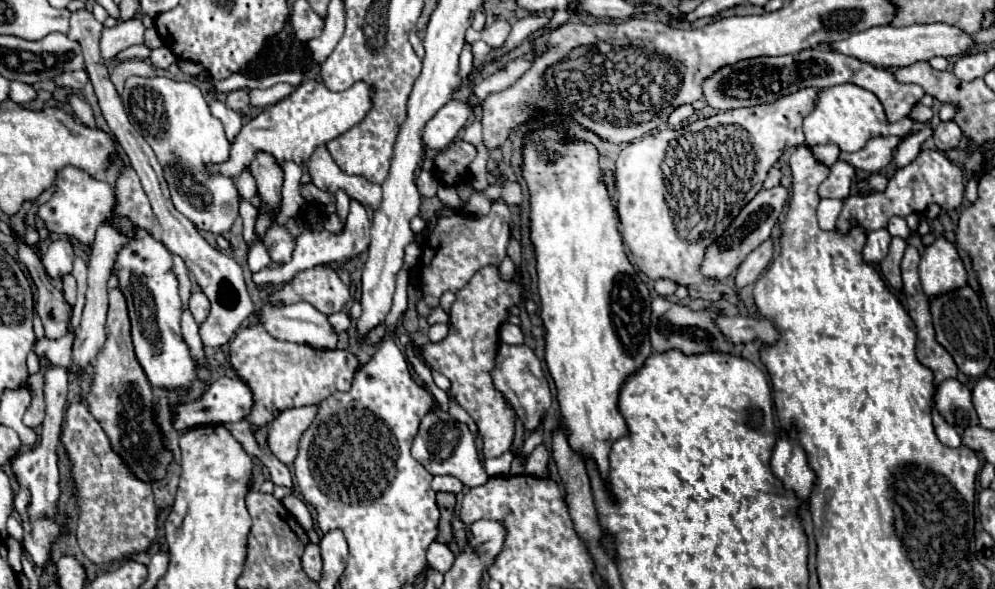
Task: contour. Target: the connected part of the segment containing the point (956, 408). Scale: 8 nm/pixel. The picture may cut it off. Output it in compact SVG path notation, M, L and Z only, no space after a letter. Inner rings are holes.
M945 380L937 388L935 406L951 426L967 428L979 422L979 416L971 400L971 390L963 386L959 380Z

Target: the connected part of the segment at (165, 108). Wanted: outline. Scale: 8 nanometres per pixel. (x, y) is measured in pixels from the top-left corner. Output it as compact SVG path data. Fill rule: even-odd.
M131 76L125 82L121 100L131 124L157 154L175 208L201 230L213 234L227 232L239 216L237 188L231 178L209 174L205 164L225 162L229 158L229 140L225 138L221 122L211 116L199 86L195 82L177 82L159 76Z

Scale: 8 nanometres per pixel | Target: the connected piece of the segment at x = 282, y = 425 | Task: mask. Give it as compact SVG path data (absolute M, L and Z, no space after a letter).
M301 406L301 408L289 408L283 410L271 424L269 424L269 450L273 456L277 456L283 464L291 466L297 452L299 452L299 440L303 432L309 428L309 424L315 420L319 406Z

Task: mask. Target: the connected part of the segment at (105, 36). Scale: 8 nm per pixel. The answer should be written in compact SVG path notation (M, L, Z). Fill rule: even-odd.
M131 18L127 22L117 22L113 28L103 28L101 32L101 54L105 60L115 58L117 52L133 46L143 44L143 32L145 26L139 18Z

